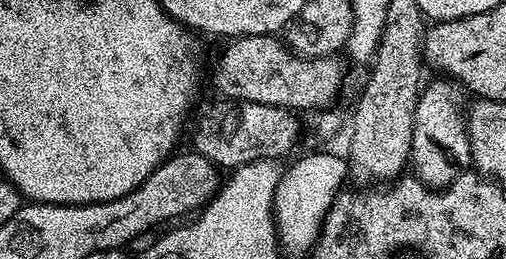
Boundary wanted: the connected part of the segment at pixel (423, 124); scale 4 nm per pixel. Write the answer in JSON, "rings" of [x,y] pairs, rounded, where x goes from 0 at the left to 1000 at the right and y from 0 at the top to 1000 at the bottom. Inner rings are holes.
{"rings":[[[866,297],[848,336],[824,367],[824,413],[816,436],[816,521],[808,618],[820,683],[854,734],[875,734],[905,680],[907,645],[895,610],[931,614],[927,494],[923,483],[923,363],[905,320]],[[913,421],[913,425],[911,425]]]}

